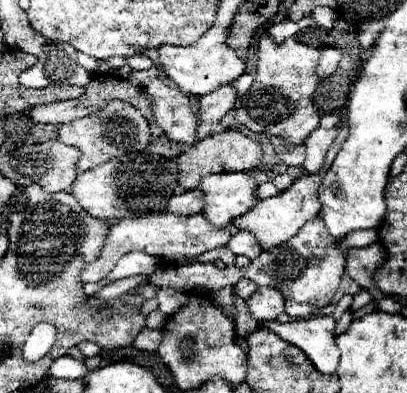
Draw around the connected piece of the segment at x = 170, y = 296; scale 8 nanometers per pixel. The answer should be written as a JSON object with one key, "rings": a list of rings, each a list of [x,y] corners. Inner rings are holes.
{"rings":[[[160,288],[156,300],[158,300],[158,310],[164,316],[172,316],[176,310],[184,306],[184,302],[188,302],[188,294],[172,288]]]}

